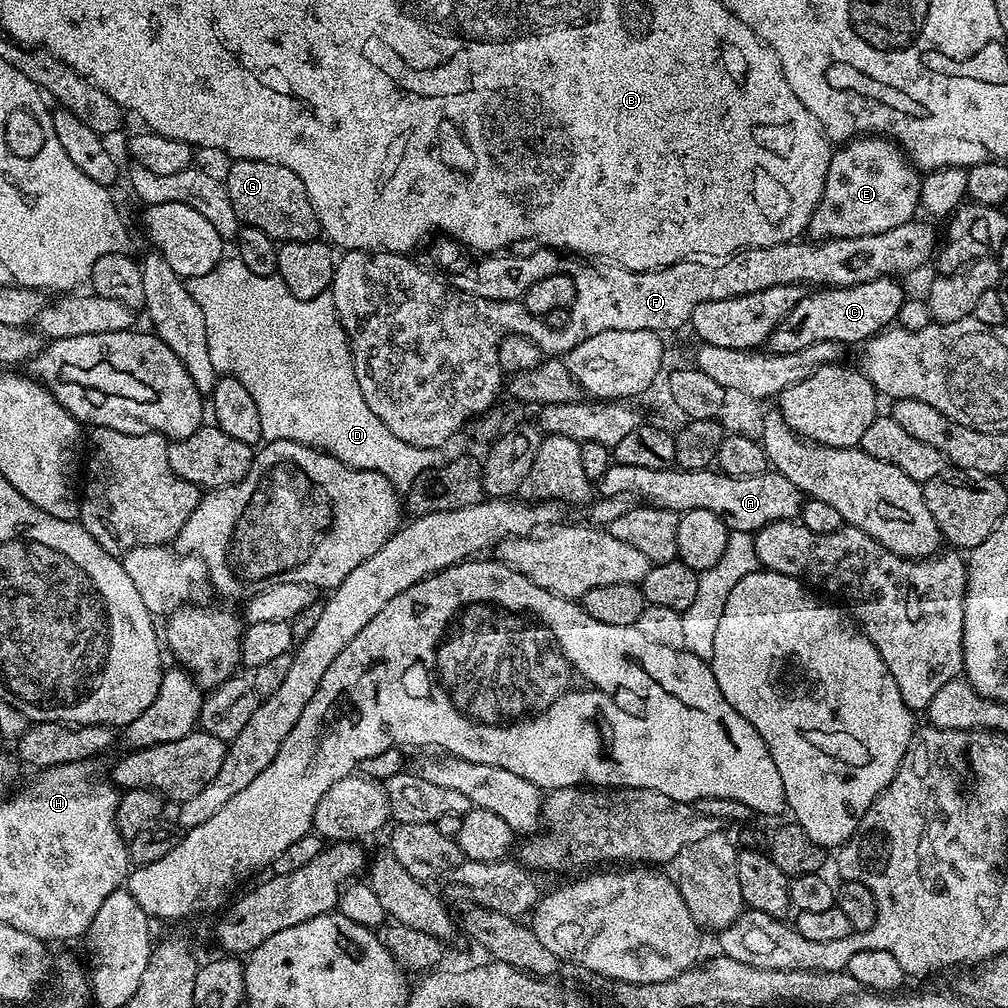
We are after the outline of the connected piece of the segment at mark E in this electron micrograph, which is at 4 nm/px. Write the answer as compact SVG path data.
M865 134L857 136L854 140L841 143L830 158L826 186L822 190L822 198L806 229L807 235L812 235L809 237L813 241L817 241L882 234L886 230L894 230L894 226L902 226L917 215L920 208L921 179L921 173L904 155L904 149L883 136Z

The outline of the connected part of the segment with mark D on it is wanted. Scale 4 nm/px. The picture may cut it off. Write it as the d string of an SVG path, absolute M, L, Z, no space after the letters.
M237 258L221 260L210 274L191 277L187 286L206 321L206 346L210 346L214 370L220 376L238 378L254 397L265 441L293 440L308 448L328 452L346 466L382 474L382 478L390 481L397 490L407 490L424 472L440 467L441 449L419 448L402 442L402 438L390 434L378 414L366 406L366 398L362 398L354 374L348 336L334 310L331 291L309 300L294 298L280 276L259 277Z

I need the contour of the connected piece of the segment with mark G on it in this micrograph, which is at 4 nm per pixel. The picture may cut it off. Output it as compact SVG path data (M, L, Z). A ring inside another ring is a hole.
M232 160L229 165L226 183L241 225L257 227L275 242L306 242L321 235L306 186L302 186L302 178L294 170L265 160Z

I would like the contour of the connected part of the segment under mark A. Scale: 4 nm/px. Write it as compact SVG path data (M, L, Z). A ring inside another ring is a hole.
M615 462L608 465L606 474L602 474L598 481L598 492L601 497L626 496L635 498L645 505L654 508L665 508L671 512L685 513L697 508L710 510L710 514L718 514L722 522L732 532L757 533L767 524L779 520L796 520L802 507L802 493L790 478L782 478L775 470L765 470L762 474L754 474L754 478L730 478L725 472L703 468L700 472L691 472L685 468L670 467L662 470L646 470L646 466L622 466Z

